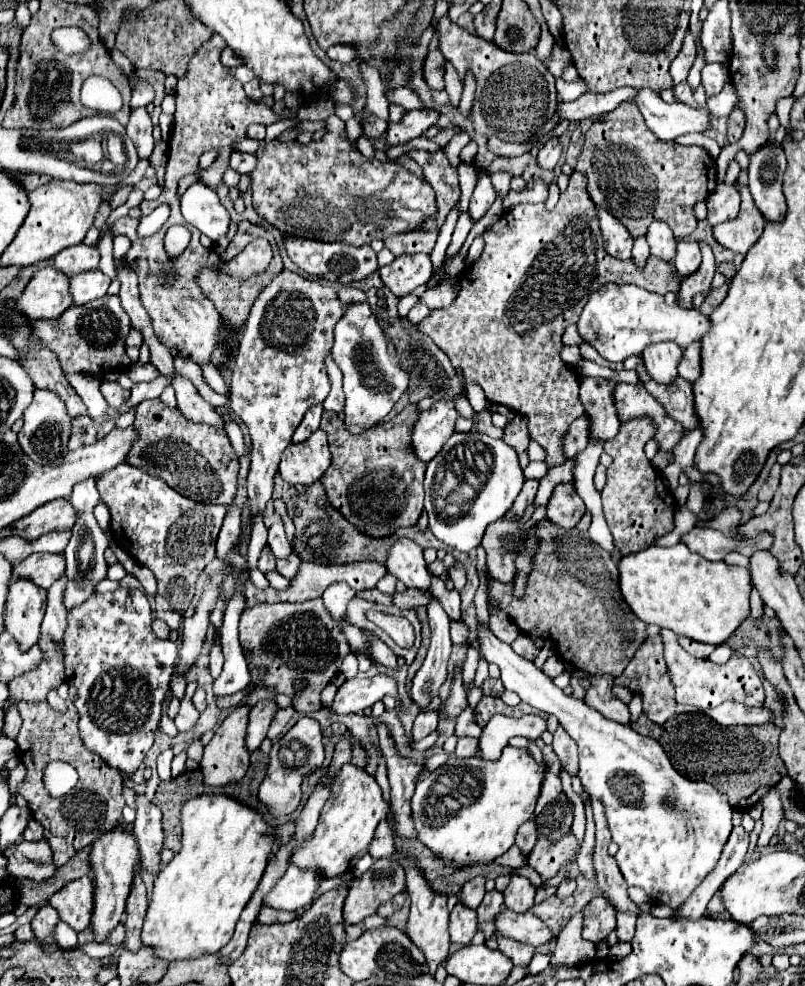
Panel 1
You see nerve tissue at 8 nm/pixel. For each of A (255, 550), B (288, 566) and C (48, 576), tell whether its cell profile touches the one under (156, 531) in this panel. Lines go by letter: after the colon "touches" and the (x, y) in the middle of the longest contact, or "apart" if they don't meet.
A: apart
B: apart
C: apart

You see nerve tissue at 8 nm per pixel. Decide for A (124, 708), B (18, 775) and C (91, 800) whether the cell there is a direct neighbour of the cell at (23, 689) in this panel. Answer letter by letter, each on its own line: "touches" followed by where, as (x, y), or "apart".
A: touches (63, 664)
B: apart
C: touches (33, 704)

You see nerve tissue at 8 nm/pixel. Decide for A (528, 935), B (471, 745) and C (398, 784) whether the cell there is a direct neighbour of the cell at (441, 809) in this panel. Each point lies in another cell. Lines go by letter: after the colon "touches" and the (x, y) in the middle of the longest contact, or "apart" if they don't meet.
A: apart
B: touches (465, 757)
C: touches (411, 806)

